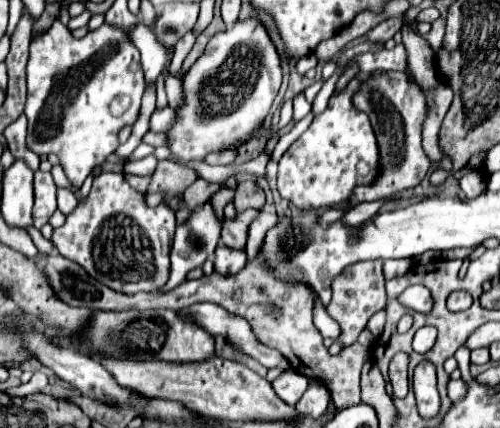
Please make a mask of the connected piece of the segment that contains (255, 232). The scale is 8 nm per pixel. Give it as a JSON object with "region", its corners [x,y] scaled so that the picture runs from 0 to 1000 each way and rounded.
{"region":[[[522,493],[518,507],[502,521],[502,530],[498,530],[498,558],[494,558],[494,572],[490,572],[490,591],[494,591],[498,610],[506,610],[518,596],[514,586],[522,582],[530,544],[542,530],[550,530],[554,521],[558,521],[558,507],[546,502],[546,498],[530,498],[530,493]]]}

